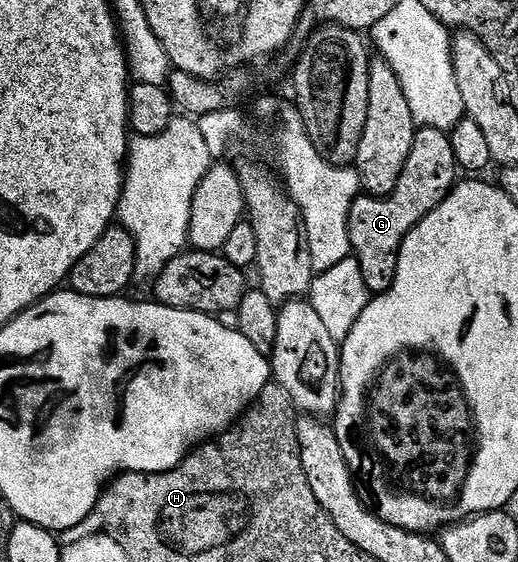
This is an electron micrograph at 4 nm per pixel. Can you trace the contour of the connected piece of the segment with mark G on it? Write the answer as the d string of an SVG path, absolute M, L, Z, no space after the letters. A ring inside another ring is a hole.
M420 127L416 130L410 159L406 159L406 167L402 167L402 179L398 179L398 187L394 187L392 194L389 197L361 195L356 198L356 202L350 207L350 219L348 220L350 243L352 244L352 256L362 267L362 279L366 279L369 294L384 293L394 283L394 275L398 271L400 248L406 235L410 235L410 231L414 231L414 227L418 227L418 223L422 223L422 219L426 219L426 215L430 215L430 211L434 211L434 207L443 203L448 194L456 188L458 184L456 173L458 174L458 166L451 136L443 129Z

